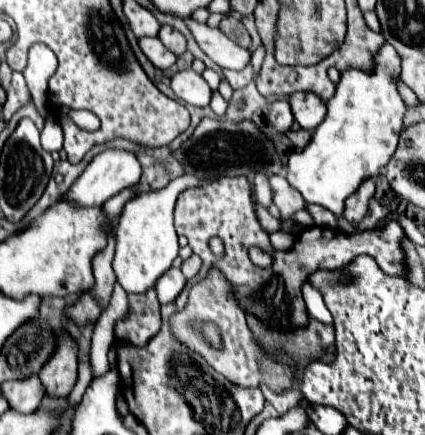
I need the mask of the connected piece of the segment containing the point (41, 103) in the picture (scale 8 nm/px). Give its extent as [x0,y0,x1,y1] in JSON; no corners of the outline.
[23,43,57,111]

